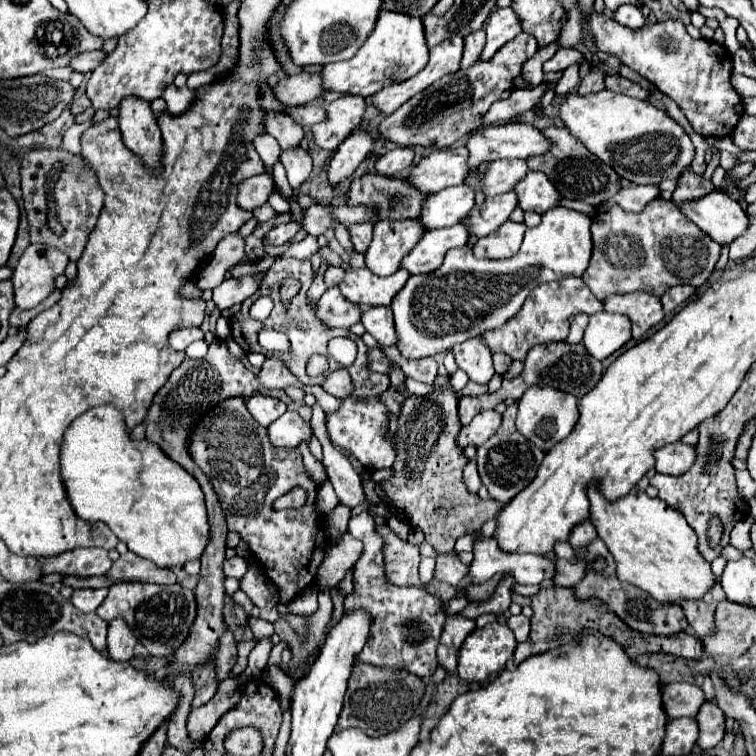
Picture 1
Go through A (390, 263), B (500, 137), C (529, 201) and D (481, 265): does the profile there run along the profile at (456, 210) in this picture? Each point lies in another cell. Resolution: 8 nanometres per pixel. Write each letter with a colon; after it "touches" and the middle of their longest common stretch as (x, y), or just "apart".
A: touches (421, 225)
B: apart
C: apart
D: apart

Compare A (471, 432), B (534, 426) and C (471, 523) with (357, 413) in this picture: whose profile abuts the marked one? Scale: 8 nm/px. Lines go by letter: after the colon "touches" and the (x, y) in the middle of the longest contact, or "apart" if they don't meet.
A: apart
B: apart
C: touches (394, 460)

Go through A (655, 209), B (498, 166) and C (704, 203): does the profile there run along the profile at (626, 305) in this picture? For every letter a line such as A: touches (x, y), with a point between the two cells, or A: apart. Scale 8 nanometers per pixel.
A: touches (633, 291)
B: apart
C: apart

